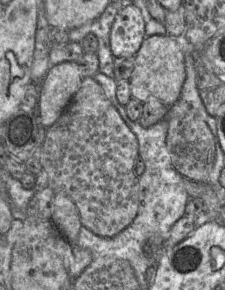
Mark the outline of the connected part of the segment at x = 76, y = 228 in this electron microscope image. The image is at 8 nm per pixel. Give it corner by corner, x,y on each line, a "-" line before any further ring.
54,191
51,221
70,243
75,245
82,225
79,211
72,199
61,191

